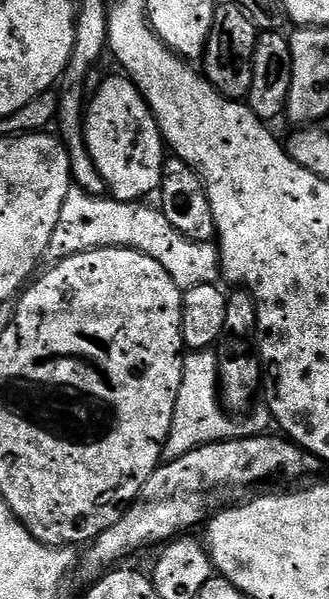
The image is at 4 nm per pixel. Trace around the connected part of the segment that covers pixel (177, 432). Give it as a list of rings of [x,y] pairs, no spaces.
[[[189,350],[184,353],[184,357],[183,378],[179,382],[179,394],[175,398],[175,414],[171,418],[169,436],[165,439],[163,456],[166,461],[183,458],[183,454],[200,448],[202,444],[215,444],[218,440],[238,438],[246,440],[252,436],[263,436],[274,427],[274,418],[269,413],[268,403],[265,402],[250,407],[240,419],[230,415],[219,395],[216,351]]]

